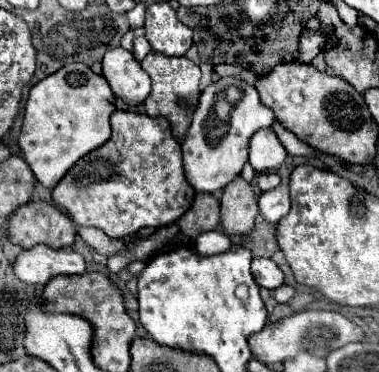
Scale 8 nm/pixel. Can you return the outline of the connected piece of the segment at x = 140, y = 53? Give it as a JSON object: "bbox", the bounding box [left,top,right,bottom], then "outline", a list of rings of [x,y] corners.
{"bbox":[133,37,151,61],"outline":[[[137,37],[137,39],[135,39],[135,49],[133,49],[135,59],[137,59],[137,61],[143,61],[149,53],[151,53],[151,45],[149,45],[149,41],[147,41],[145,37]]]}

